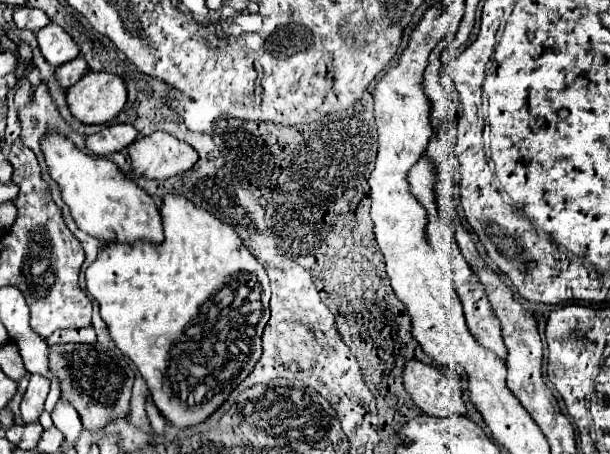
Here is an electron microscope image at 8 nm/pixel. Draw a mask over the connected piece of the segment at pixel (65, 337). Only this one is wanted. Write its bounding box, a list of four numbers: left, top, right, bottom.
[46,327,96,347]

